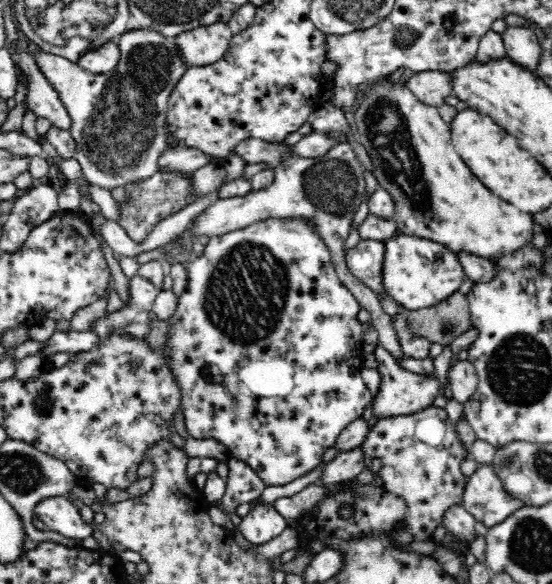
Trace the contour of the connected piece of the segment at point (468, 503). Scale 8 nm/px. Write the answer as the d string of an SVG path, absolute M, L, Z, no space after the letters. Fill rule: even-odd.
M478 464L464 486L463 506L477 522L490 528L523 508L525 502L506 492L490 464Z

